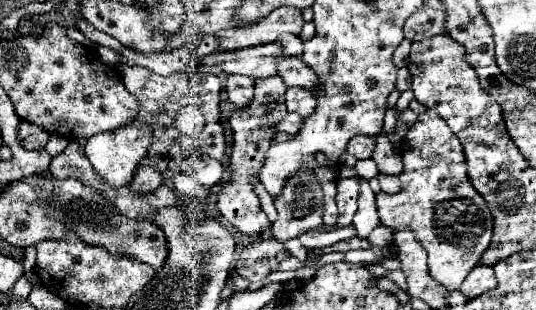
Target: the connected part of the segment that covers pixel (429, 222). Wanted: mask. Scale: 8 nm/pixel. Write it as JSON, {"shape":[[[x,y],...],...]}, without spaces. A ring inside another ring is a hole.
{"shape":[[[425,110],[423,114],[417,116],[417,122],[409,128],[407,136],[401,140],[401,156],[405,162],[405,170],[397,176],[401,180],[401,192],[387,194],[381,190],[375,196],[381,224],[391,230],[401,230],[409,226],[415,238],[423,244],[423,248],[429,254],[427,264],[429,264],[431,276],[437,282],[441,282],[447,290],[459,290],[463,278],[469,274],[473,266],[479,264],[483,252],[491,242],[493,216],[487,208],[487,202],[471,186],[467,178],[467,166],[465,166],[465,156],[463,156],[459,138],[449,130],[447,122],[435,110]]]}

